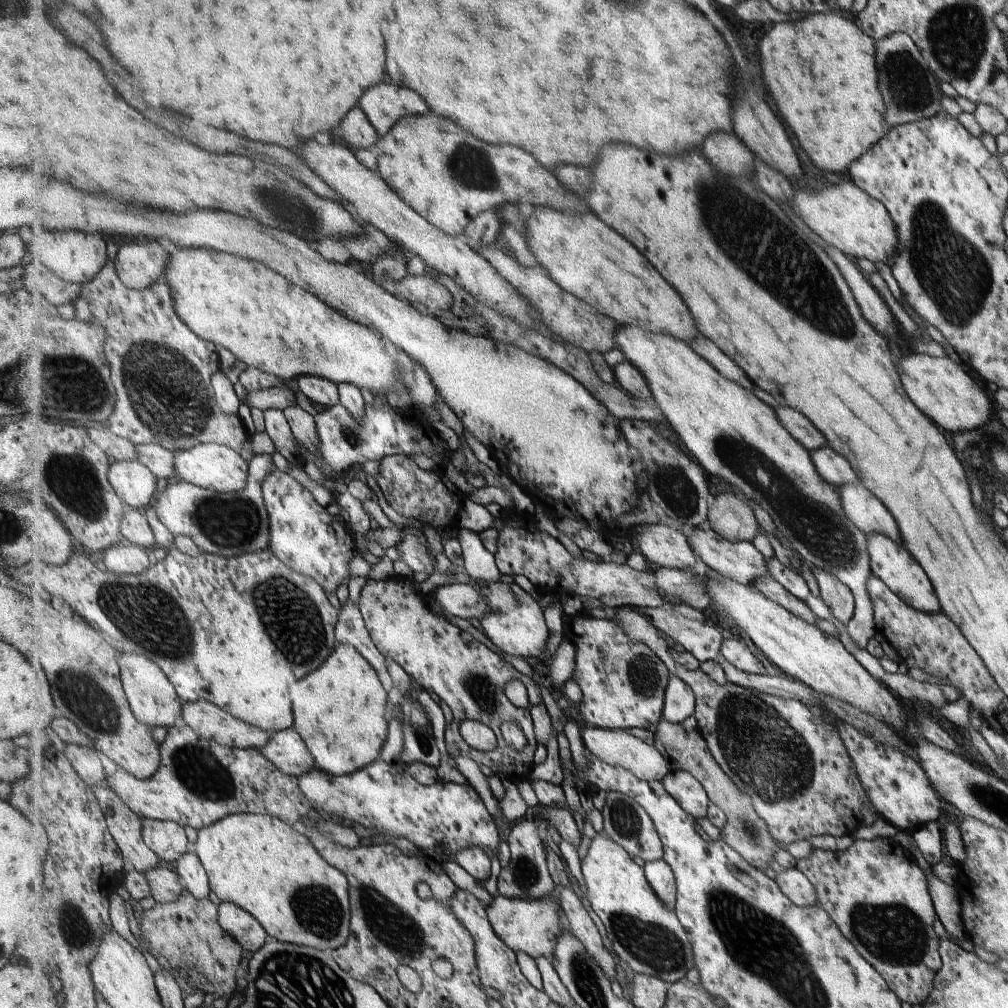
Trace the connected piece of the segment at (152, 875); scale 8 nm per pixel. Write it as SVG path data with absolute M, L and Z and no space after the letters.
M154 868L145 873L152 886L152 897L157 904L168 904L177 901L185 890L185 884L177 872L169 868Z

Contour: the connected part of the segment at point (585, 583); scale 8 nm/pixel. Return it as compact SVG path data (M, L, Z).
M511 522L499 532L496 563L502 574L523 574L539 591L557 596L578 595L597 598L602 606L616 607L662 607L668 598L658 589L655 572L644 568L636 570L629 562L592 562L583 557L575 558L569 550L545 531L533 524Z

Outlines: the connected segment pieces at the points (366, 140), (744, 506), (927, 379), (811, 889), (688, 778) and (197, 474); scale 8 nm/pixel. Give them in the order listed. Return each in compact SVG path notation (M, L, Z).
M355 108L351 110L351 114L347 114L347 118L343 120L343 128L348 132L345 140L361 149L376 146L383 137L362 108Z
M735 491L713 498L710 525L717 534L731 542L754 541L762 527L752 506Z
M916 352L901 358L896 364L899 366L899 378L903 378L903 388L907 390L911 402L915 402L915 406L919 406L927 418L939 422L939 426L943 426L943 430L948 430L949 434L977 429L989 418L991 402L969 378L969 374L961 370L960 362L953 362L945 354L934 357Z
M796 867L777 874L776 881L781 890L795 903L802 907L818 904L818 892L814 883Z
M681 769L670 770L663 782L667 792L676 798L696 819L708 816L708 809L712 803L702 782L694 774Z
M203 443L188 451L181 451L175 454L175 481L187 481L220 493L242 491L248 485L250 461L227 445Z

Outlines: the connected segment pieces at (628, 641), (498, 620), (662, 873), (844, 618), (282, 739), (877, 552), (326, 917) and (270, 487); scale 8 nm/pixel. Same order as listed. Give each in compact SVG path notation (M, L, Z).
M586 613L571 617L569 631L564 635L577 647L576 670L573 680L582 690L579 703L581 714L593 727L604 729L645 728L655 734L658 724L664 718L663 709L666 700L667 685L673 675L661 657L645 643L633 640L614 619L603 616L594 618Z
M513 584L513 590L517 592L519 598L519 608L509 612L488 612L481 620L484 635L499 648L502 653L513 656L522 656L524 659L540 658L543 663L550 663L554 656L550 658L547 654L547 642L549 642L550 628L547 626L544 610L539 606L539 602L523 590L517 590L517 584Z
M664 858L645 862L643 873L645 878L650 880L651 886L662 898L662 901L673 910L675 900L677 900L677 880L675 880L675 871L671 864Z
M813 566L813 572L818 580L818 594L824 604L837 620L847 626L853 618L856 607L851 589L834 573L815 566Z
M285 730L285 732L275 732L273 740L271 740L271 750L275 752L275 758L279 756L279 760L283 762L283 766L291 766L291 768L299 768L299 764L305 768L305 772L301 774L307 774L307 768L313 768L313 759L311 758L311 752L307 750L307 744L305 740L299 736L297 730Z
M870 535L870 555L874 566L875 577L881 579L898 597L907 602L915 610L924 613L934 613L940 611L938 597L934 593L933 584L927 578L917 562L903 550L903 546L893 542L883 535Z
M237 813L202 828L191 847L206 866L216 896L242 906L272 937L317 950L347 944L352 916L349 880L327 862L304 830L291 828L279 817Z
M275 471L272 472L263 483L264 498L266 507L270 514L270 549L278 555L287 566L293 570L314 578L327 592L337 592L337 588L348 582L353 577L347 570L347 560L351 552L335 552L333 556L333 516L315 500L313 492L305 488L291 477L288 473Z

